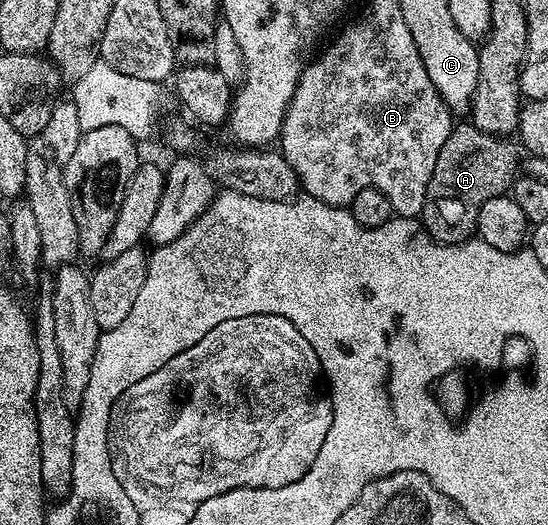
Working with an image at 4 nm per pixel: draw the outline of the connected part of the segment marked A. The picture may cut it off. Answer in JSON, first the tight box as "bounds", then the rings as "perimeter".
{"bounds":[419,123,519,245],"perimeter":[[[461,123],[454,124],[453,129],[447,135],[447,143],[443,143],[443,151],[439,151],[439,159],[435,159],[435,171],[431,171],[431,183],[427,183],[425,205],[419,214],[420,220],[425,226],[425,230],[427,230],[435,240],[447,245],[460,245],[461,242],[470,240],[470,238],[474,236],[477,228],[477,212],[479,211],[479,207],[483,207],[483,203],[487,203],[487,199],[503,197],[510,192],[511,186],[519,173],[519,170],[517,170],[517,149],[519,153],[518,142],[509,137],[496,137],[487,131],[479,131],[479,127],[475,127],[471,123],[465,123],[465,125],[461,125]]]}

